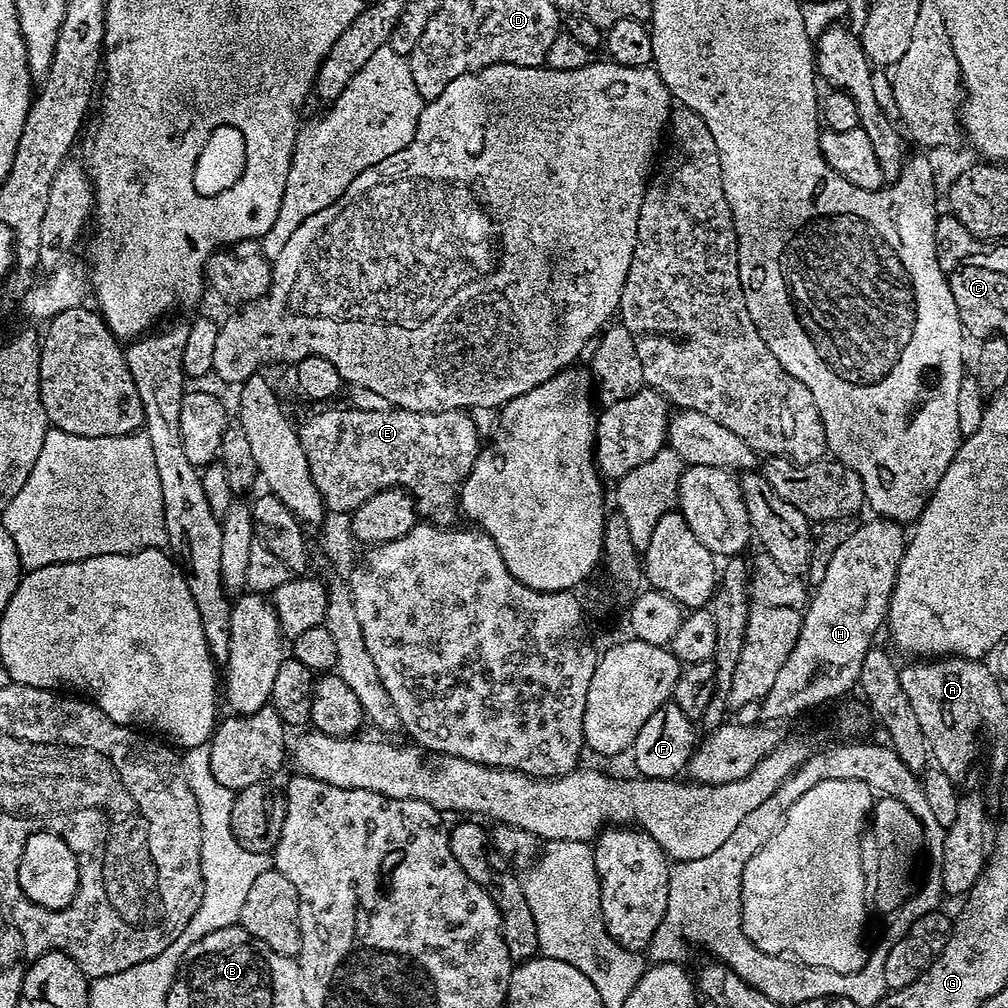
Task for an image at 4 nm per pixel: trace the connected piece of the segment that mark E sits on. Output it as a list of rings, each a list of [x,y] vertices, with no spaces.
[[[343,406],[344,408],[328,408],[325,412],[316,412],[308,421],[298,428],[300,446],[310,466],[310,474],[312,481],[318,491],[320,491],[321,498],[324,499],[324,507],[329,513],[345,512],[351,513],[353,510],[360,508],[366,501],[374,494],[384,492],[387,488],[395,488],[403,490],[412,497],[415,506],[417,517],[423,518],[427,523],[435,525],[438,528],[445,530],[451,529],[452,524],[458,517],[458,493],[460,486],[463,484],[466,477],[472,472],[472,467],[476,461],[476,455],[482,450],[480,444],[480,432],[476,429],[476,424],[471,420],[467,411],[455,408],[454,410],[446,410],[445,412],[411,412],[405,408],[397,408],[395,406],[387,406],[378,410],[360,410],[351,406]]]

